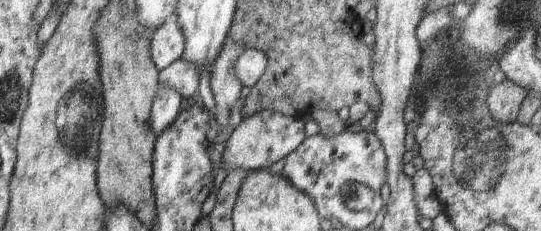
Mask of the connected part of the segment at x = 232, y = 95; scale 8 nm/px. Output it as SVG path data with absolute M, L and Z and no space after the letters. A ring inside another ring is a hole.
M227 37L221 46L220 52L211 64L210 86L216 102L216 112L211 115L216 119L216 124L221 130L224 124L231 124L229 121L230 109L239 99L243 84L235 75L234 65L238 57L246 50L242 43Z

